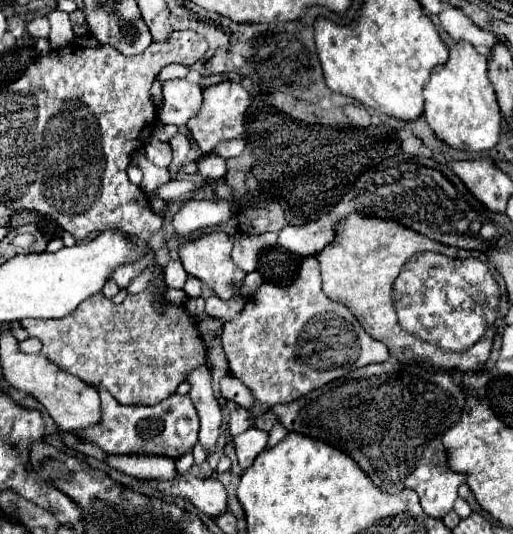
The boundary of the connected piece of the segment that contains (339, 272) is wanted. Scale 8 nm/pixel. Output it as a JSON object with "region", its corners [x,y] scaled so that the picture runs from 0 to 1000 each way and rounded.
{"region":[[[684,397],[653,419],[653,449],[618,476],[618,487],[626,498],[630,543],[653,566],[673,569],[684,581],[684,588],[704,603],[712,622],[723,625],[731,637],[747,640],[758,652],[766,670],[774,670],[774,674],[828,670],[828,678],[836,678],[836,685],[848,685],[848,689],[867,689],[867,693],[891,689],[903,697],[930,697],[945,685],[945,678],[953,670],[953,655],[957,655],[957,640],[961,640],[961,625],[965,625],[961,610],[953,610],[945,618],[945,629],[938,629],[934,640],[926,648],[918,648],[914,655],[871,659],[848,644],[825,640],[821,633],[789,622],[774,603],[770,569],[762,562],[766,528],[774,524],[786,494],[821,472],[856,472],[867,479],[903,483],[899,468],[875,464],[832,442],[821,442],[809,431],[782,423],[770,412],[723,408],[712,401]]]}

